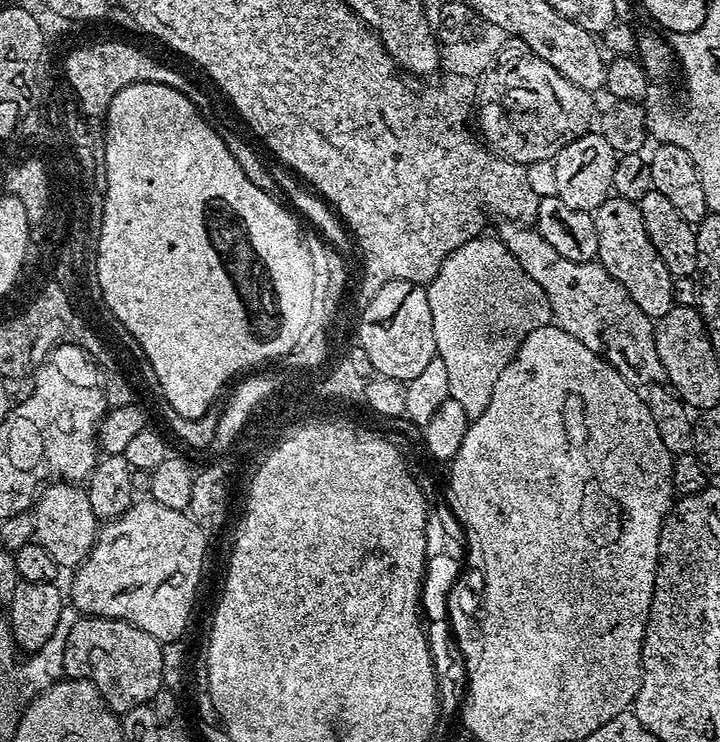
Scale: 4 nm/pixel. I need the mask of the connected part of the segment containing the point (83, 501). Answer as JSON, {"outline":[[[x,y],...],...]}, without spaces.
{"outline":[[[49,482],[40,489],[31,509],[35,543],[44,547],[61,569],[75,570],[88,559],[96,541],[98,521],[90,506],[87,491],[76,482]]]}

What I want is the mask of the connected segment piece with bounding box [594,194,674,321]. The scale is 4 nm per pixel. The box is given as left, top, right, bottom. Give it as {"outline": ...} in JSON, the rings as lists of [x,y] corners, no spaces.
{"outline":[[[613,194],[596,208],[594,215],[599,264],[623,286],[634,302],[638,302],[638,310],[642,310],[642,314],[652,317],[653,321],[661,320],[674,307],[674,277],[670,270],[666,270],[666,262],[658,258],[658,250],[654,250],[654,242],[650,242],[646,226],[642,226],[639,203]]]}

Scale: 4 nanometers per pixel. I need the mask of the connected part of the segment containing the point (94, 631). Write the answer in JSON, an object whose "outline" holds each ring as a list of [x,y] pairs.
{"outline":[[[81,615],[74,626],[70,626],[70,638],[66,638],[64,676],[74,680],[91,680],[109,709],[123,714],[134,706],[155,701],[155,696],[162,692],[163,649],[160,641],[130,622]]]}

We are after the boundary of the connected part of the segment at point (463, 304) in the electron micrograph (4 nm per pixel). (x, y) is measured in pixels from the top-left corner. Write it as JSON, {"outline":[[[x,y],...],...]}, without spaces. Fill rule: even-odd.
{"outline":[[[484,239],[458,246],[426,286],[430,318],[434,318],[436,355],[442,358],[450,382],[448,394],[462,406],[469,421],[477,420],[490,406],[494,382],[498,382],[498,374],[506,370],[521,342],[532,330],[553,323],[542,286],[518,266],[502,241]]]}

